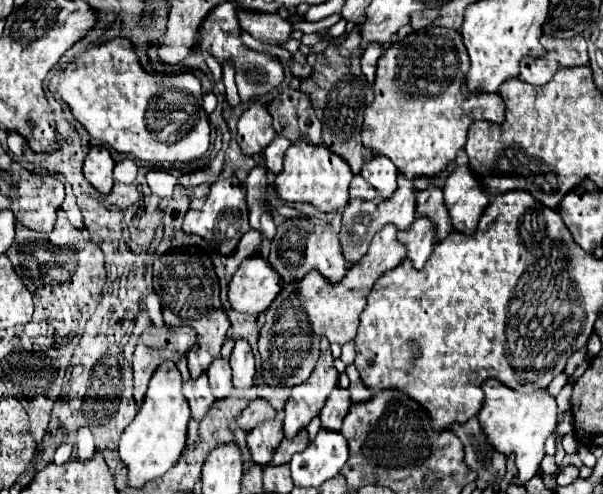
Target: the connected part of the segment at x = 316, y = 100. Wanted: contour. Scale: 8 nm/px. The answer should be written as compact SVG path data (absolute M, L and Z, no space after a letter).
M355 26L343 44L339 44L339 46L331 44L323 52L311 52L307 56L307 62L313 68L313 72L301 80L301 90L309 96L313 108L315 108L315 114L319 116L319 120L323 124L323 144L327 148L331 148L335 154L343 156L349 162L353 174L359 174L361 164L373 158L373 152L369 148L363 148L361 140L359 140L361 124L363 124L363 108L369 106L373 102L373 96L375 96L373 86L367 86L367 78L361 74L361 64L359 64L361 56L363 56L363 48L359 48L359 26Z

